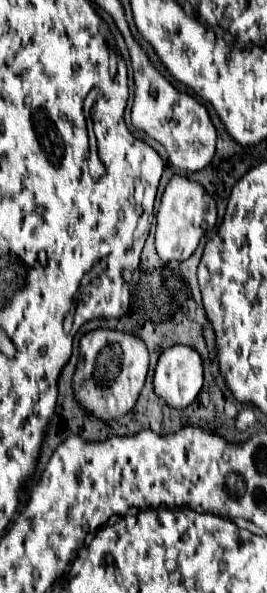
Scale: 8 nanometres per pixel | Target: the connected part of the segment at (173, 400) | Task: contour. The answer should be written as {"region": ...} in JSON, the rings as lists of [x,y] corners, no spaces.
{"region":[[[185,344],[165,348],[157,360],[153,386],[171,408],[187,408],[195,402],[203,386],[203,360],[197,350]]]}

